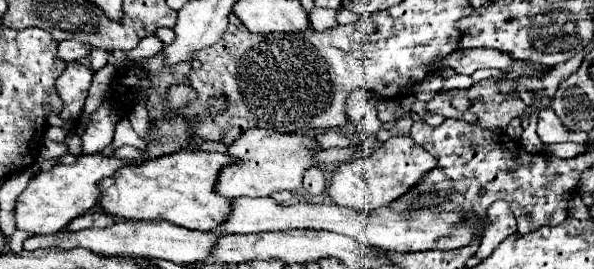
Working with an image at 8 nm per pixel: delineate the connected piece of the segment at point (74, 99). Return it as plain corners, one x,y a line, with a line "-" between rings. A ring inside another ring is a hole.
68,62
64,72
56,80
56,92
64,102
60,118
64,120
62,126
46,126
44,136
50,140
62,142
72,126
76,124
78,116
82,114
90,84
92,84
92,70
80,62
-
58,132
58,134
56,134

